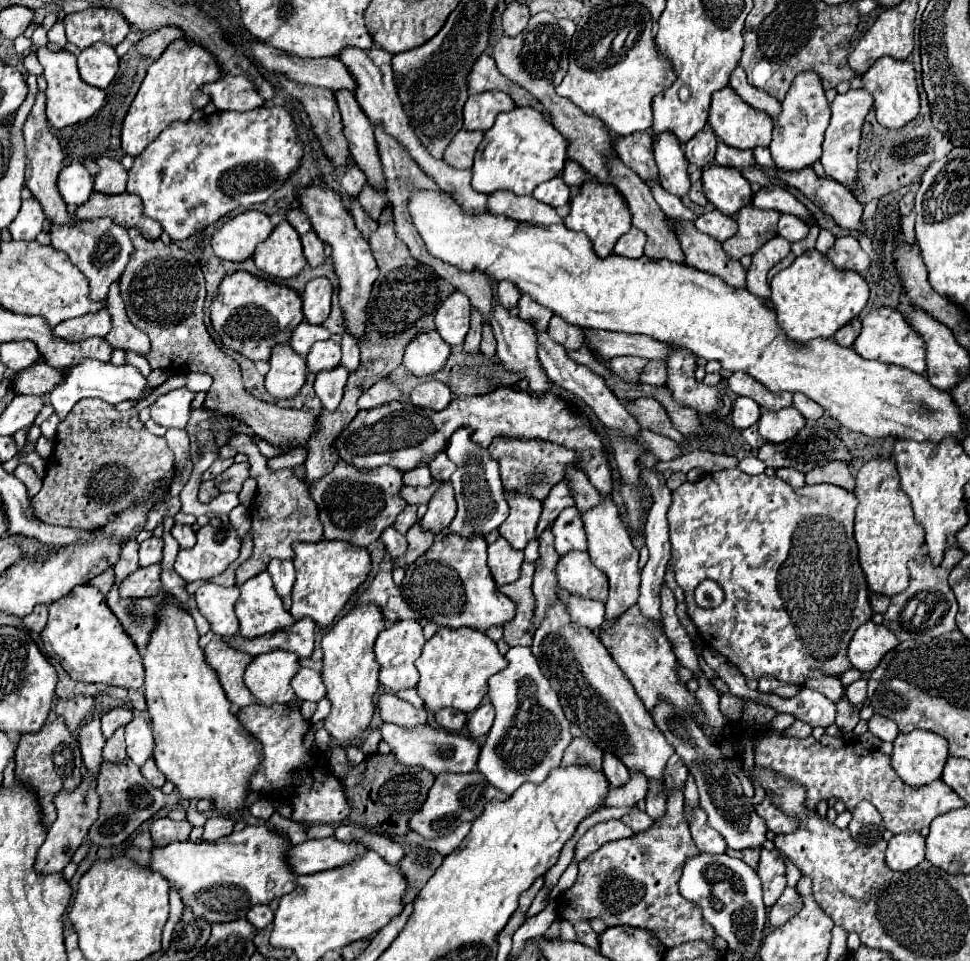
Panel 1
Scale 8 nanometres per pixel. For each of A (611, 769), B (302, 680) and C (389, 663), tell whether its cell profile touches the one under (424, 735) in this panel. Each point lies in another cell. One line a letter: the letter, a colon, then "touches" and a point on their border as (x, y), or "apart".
A: apart
B: apart
C: apart

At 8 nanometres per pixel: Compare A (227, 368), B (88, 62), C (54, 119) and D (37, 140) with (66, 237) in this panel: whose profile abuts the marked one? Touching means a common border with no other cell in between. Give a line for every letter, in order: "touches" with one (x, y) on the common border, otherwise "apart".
A: touches (130, 254)
B: apart
C: apart
D: touches (63, 225)

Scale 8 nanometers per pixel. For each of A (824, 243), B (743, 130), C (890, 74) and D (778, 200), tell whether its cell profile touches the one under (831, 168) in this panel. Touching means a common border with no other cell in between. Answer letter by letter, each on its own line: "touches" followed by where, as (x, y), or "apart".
A: apart
B: apart
C: touches (870, 95)
D: apart

